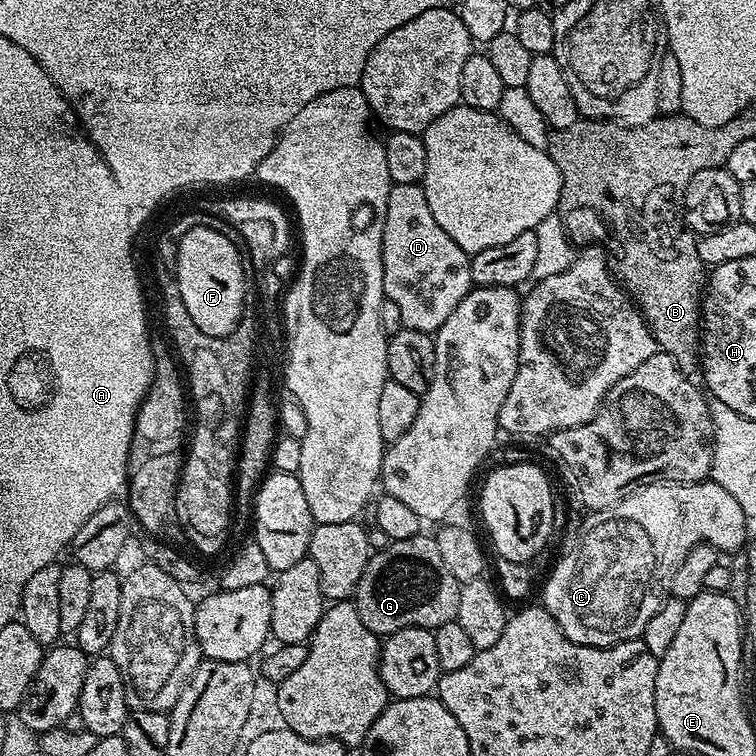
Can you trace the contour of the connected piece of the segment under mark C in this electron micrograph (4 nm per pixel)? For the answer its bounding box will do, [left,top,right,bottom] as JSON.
[542,478,749,648]

